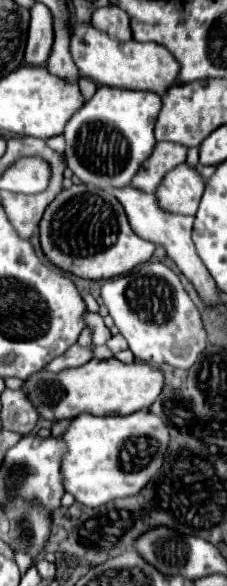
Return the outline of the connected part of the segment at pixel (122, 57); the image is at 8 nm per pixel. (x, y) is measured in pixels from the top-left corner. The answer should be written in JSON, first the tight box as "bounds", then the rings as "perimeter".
{"bounds":[68,19,178,93],"perimeter":[[[68,19],[68,37],[70,37],[70,55],[76,63],[76,67],[80,69],[82,77],[92,79],[96,85],[108,85],[108,87],[124,87],[124,89],[142,89],[142,91],[152,91],[152,93],[164,93],[164,89],[168,89],[168,85],[178,83],[178,61],[168,53],[168,49],[164,49],[158,43],[138,43],[134,39],[130,41],[120,41],[116,37],[112,37],[110,33],[96,29],[92,23],[82,23],[76,21],[72,23]]]}

